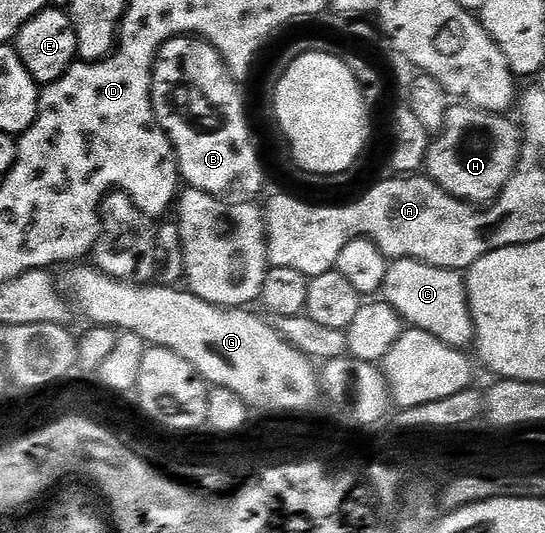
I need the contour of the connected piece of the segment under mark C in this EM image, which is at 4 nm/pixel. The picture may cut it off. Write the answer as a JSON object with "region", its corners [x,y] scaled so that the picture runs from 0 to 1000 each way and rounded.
{"region":[[[774,488],[721,490],[708,516],[705,561],[717,570],[750,614],[769,615],[831,653],[861,655],[872,644],[870,598],[848,510],[802,503]]]}

